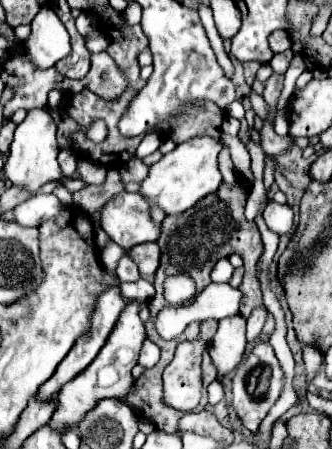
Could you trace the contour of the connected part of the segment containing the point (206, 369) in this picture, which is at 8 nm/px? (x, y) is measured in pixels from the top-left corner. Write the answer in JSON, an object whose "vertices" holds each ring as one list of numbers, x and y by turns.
{"vertices":[[206,352,203,354,203,359,202,359,202,397,200,402,200,406,196,408,196,412,200,412,204,410,204,406,208,403,208,398,207,398,207,387,209,386,210,383,215,381,217,379,217,371,214,368,212,364,211,357,210,359,207,359,209,357,209,353]]}

